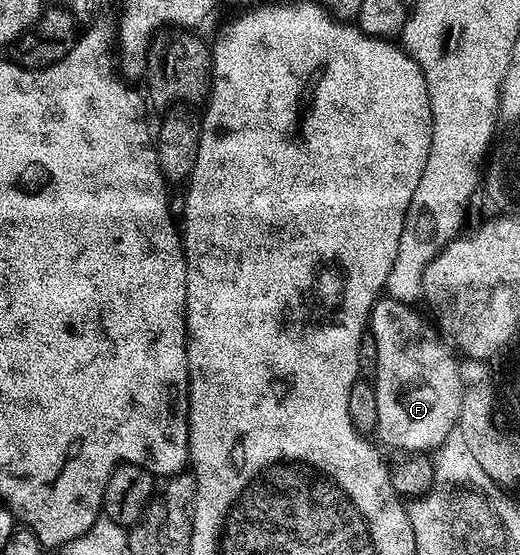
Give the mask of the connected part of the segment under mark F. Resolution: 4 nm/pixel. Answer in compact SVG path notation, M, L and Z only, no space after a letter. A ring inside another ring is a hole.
M382 297L374 304L368 324L370 334L376 338L377 349L377 369L372 377L373 389L376 395L376 407L378 407L376 435L379 435L386 444L404 450L402 451L404 453L424 453L436 449L455 430L464 389L464 373L454 357L454 355L456 356L455 350L442 339L438 329L431 322L429 324L424 318L420 317L414 309L411 304L402 303L399 299Z

